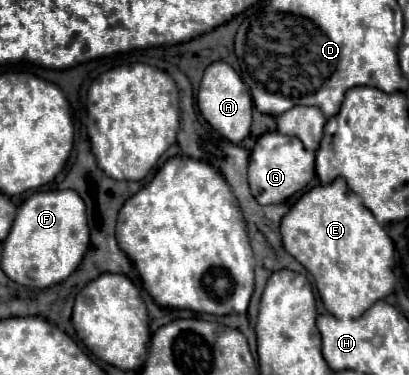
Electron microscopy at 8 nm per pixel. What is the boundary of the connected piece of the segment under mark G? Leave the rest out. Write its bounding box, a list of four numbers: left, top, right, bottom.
[248,131,314,205]

